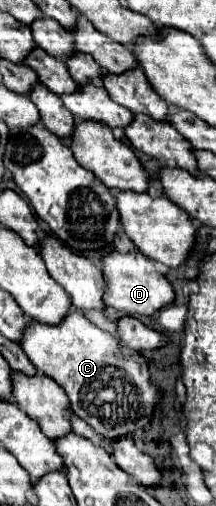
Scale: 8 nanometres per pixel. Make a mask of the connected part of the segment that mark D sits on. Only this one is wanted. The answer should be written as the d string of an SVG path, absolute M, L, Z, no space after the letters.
M111 249L101 259L101 271L105 279L105 307L125 311L127 315L153 315L155 311L167 307L175 299L171 283L159 269L155 269L151 261L147 261L147 257L141 251L133 249L123 255Z

